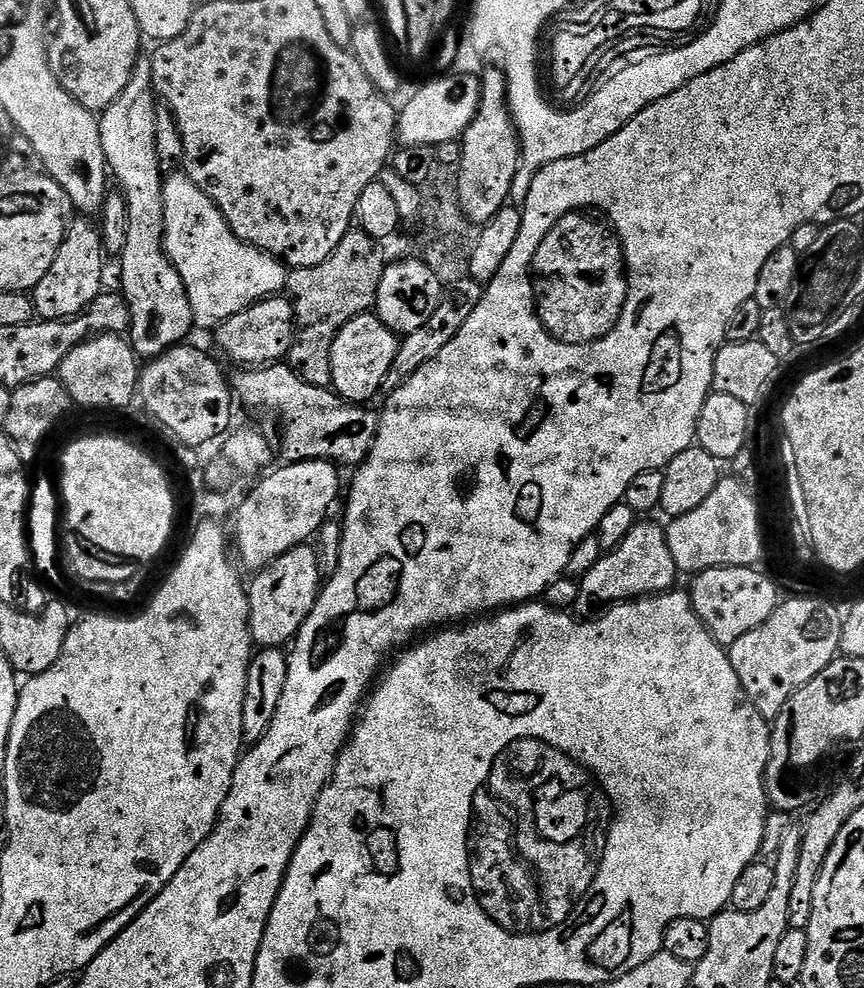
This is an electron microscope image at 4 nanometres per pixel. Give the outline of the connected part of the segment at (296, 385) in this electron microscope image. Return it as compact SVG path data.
M277 362L267 366L240 366L235 369L236 373L231 373L230 383L237 401L240 400L253 412L256 416L269 416L272 420L277 420L280 423L280 444L278 440L278 448L284 451L284 460L288 462L295 462L298 460L331 460L337 466L345 466L344 464L352 464L351 466L359 466L368 459L368 455L372 452L374 440L378 434L379 415L375 411L371 412L371 407L362 404L352 404L349 400L344 400L337 396L331 388L319 388L318 386L310 386L310 382L302 382L302 378L298 378L298 374L294 374L294 370L289 368L287 363Z

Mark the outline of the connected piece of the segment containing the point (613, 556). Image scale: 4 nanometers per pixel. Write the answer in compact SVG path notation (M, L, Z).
M641 519L618 542L614 549L605 551L594 567L579 577L580 593L575 611L584 618L595 618L614 604L638 600L641 596L651 596L658 592L671 592L677 587L678 569L674 554L670 554L670 542L665 525L651 524L651 519Z

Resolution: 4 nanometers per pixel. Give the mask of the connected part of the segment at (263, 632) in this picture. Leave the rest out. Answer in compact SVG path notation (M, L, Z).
M299 544L286 550L274 562L259 569L247 585L248 605L250 606L250 634L257 649L284 648L291 645L302 630L310 610L314 610L316 599L322 587L322 569L315 547Z

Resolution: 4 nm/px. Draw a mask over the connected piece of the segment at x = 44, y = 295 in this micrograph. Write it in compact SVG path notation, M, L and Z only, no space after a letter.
M76 218L68 225L58 258L50 266L50 274L38 282L30 295L36 307L37 317L41 320L71 320L85 312L100 297L104 284L104 243L100 240L100 229L91 219Z

